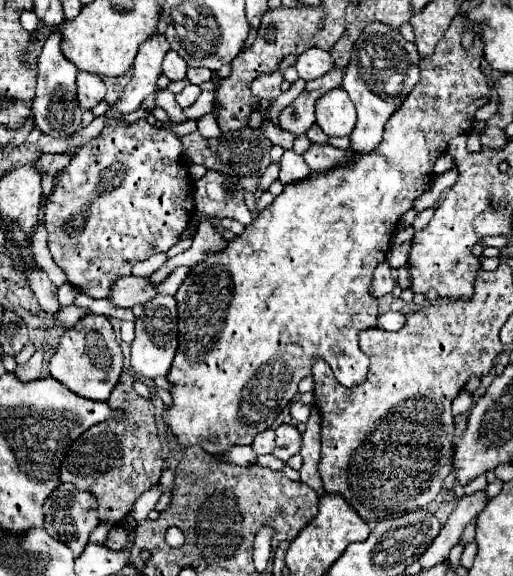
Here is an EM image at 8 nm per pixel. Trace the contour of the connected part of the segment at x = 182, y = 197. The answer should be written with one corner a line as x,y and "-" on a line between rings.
112,115
112,119
108,119
108,125
104,127
104,131
100,133
100,137
96,137
92,143
86,143
82,145
68,167
64,167
60,173
56,173
56,179
54,179
54,187
52,187
52,193
46,197
46,229
48,229
48,249
52,253
52,259
54,263
66,273
68,277
68,283
74,285
78,291
84,291
86,295
94,297
94,299
104,299
108,297
108,283
112,283
112,279
116,275
132,275
132,265
136,261
144,261
148,259
152,253
158,253
158,251
168,251
178,239
180,239
180,233
188,227
190,223
190,217
192,217
192,211
190,207
186,207
186,203
190,201
192,209
194,209
194,199
192,199
192,179
188,175
188,169
186,167
180,167
180,157
182,157
182,143
180,139
166,131
166,129
160,129
160,127
154,127
150,125
146,119
140,119
128,127
124,127
124,123
120,123
122,115

